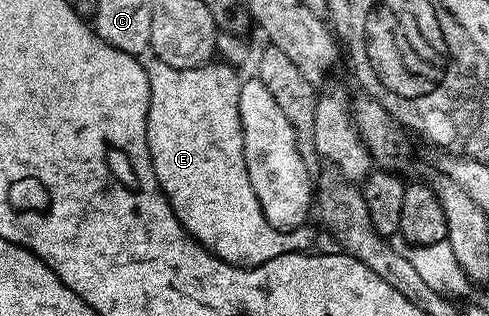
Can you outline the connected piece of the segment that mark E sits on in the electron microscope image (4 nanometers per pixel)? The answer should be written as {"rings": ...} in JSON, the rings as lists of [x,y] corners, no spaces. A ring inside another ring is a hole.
{"rings":[[[153,57],[150,60],[147,63],[149,112],[145,136],[155,177],[185,232],[218,259],[236,267],[258,267],[271,261],[271,257],[283,257],[283,253],[308,252],[313,243],[312,226],[296,227],[293,231],[275,230],[267,217],[263,217],[255,189],[251,189],[251,177],[247,177],[247,161],[243,153],[243,125],[239,117],[242,76],[237,76],[233,72],[236,70],[225,61],[210,61],[195,69],[175,69],[162,59]]]}

